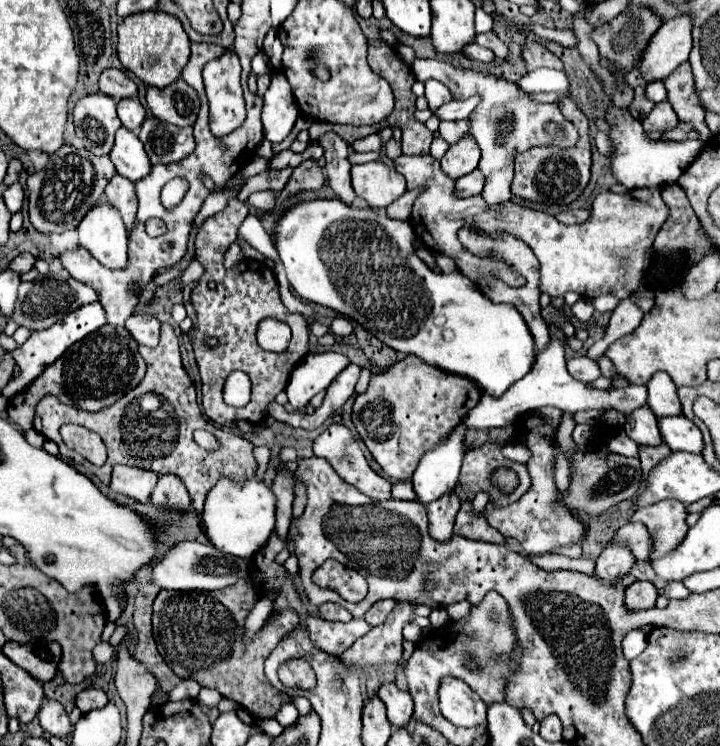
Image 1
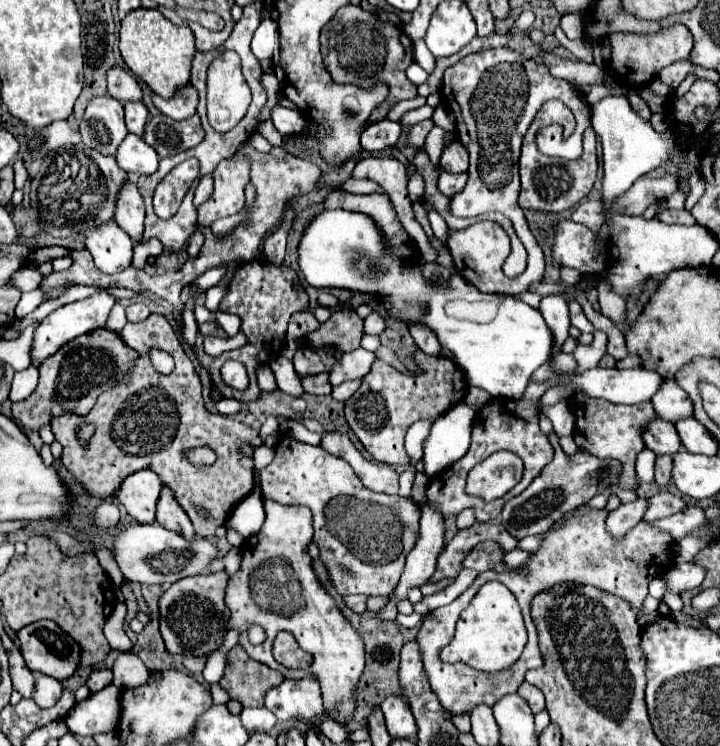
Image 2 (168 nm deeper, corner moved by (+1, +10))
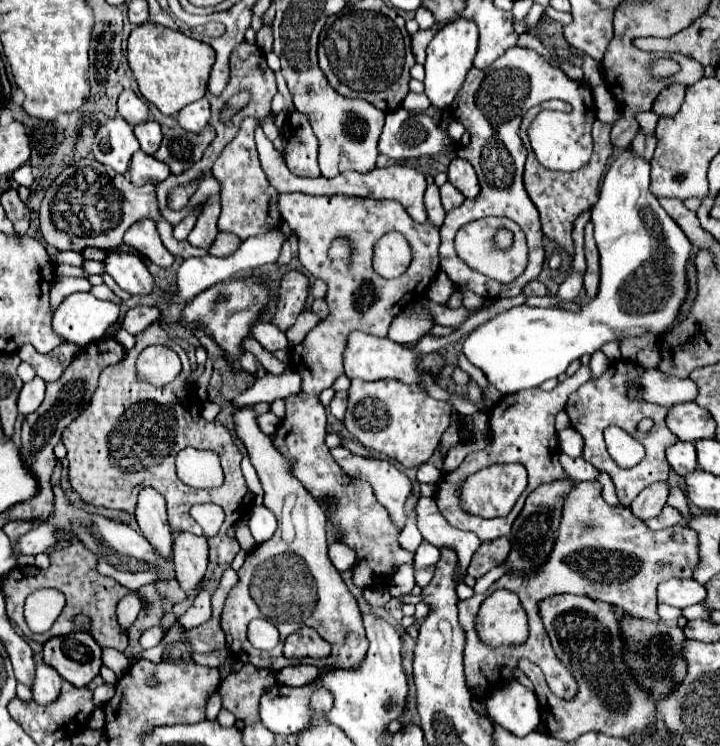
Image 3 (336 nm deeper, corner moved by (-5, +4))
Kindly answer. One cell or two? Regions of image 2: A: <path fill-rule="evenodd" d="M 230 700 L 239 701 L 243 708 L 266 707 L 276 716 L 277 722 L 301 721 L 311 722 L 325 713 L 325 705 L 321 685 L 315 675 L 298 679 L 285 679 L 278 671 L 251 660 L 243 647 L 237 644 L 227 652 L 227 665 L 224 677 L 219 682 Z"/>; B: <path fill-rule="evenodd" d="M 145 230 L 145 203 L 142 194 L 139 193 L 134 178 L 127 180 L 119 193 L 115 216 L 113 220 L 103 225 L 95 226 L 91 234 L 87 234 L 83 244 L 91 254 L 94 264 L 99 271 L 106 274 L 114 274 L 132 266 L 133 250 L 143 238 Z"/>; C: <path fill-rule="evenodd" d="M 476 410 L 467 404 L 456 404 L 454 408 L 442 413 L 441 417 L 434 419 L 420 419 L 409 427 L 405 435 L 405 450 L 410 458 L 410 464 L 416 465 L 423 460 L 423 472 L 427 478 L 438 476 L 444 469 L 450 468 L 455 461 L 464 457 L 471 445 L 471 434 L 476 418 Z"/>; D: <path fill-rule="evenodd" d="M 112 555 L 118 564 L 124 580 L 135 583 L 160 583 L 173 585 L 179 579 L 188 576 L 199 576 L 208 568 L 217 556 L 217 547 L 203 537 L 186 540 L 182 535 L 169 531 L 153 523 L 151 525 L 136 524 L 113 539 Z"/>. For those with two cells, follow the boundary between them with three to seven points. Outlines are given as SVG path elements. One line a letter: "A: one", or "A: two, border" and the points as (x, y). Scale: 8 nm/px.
A: two, border (284, 679), (265, 693), (263, 705)
B: two, border (114, 219), (124, 231), (135, 243)
C: two, border (435, 420), (430, 426), (429, 435), (422, 444), (423, 459)
D: one

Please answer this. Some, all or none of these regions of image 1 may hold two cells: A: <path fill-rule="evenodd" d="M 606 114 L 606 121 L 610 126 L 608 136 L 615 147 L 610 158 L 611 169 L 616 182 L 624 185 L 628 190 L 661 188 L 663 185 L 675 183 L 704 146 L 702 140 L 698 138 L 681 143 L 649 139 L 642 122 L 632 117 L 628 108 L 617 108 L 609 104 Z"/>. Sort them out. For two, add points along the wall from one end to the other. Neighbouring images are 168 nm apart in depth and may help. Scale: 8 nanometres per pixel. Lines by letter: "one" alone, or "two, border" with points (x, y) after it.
A: one

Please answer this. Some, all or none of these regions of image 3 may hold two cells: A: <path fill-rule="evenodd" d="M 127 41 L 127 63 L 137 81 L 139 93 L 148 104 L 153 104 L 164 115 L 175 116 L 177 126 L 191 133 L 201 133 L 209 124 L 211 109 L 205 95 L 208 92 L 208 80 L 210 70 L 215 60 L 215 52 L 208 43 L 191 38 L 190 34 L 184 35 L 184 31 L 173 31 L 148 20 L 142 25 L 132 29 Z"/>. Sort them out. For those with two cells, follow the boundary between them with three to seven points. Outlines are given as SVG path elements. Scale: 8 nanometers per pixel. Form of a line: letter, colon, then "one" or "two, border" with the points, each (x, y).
A: two, border (204, 96), (184, 105), (174, 115)

